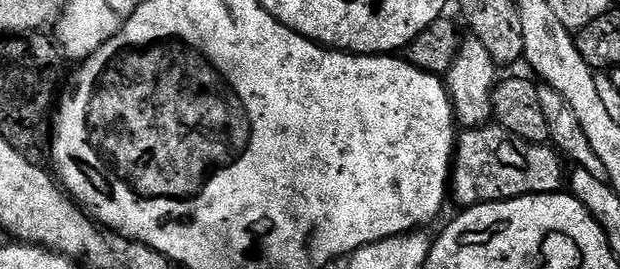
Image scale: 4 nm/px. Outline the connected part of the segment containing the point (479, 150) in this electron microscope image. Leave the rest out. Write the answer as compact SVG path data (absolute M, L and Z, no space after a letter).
M487 124L485 126L477 126L474 130L463 129L460 137L456 142L456 157L452 163L452 198L459 202L459 207L477 206L479 202L503 202L509 198L519 198L520 196L528 196L529 194L557 194L563 189L564 183L568 178L567 167L562 167L564 163L563 155L559 154L557 149L550 144L539 144L537 142L526 142L523 138L515 138L509 134L503 126L497 124Z

